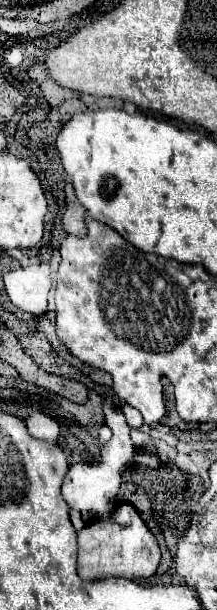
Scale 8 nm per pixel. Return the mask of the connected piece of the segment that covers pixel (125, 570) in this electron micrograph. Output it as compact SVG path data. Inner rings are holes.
M123 503L109 519L97 519L89 523L79 535L79 563L77 571L85 581L99 581L105 577L147 579L155 573L161 553L155 537L145 527L135 507Z

